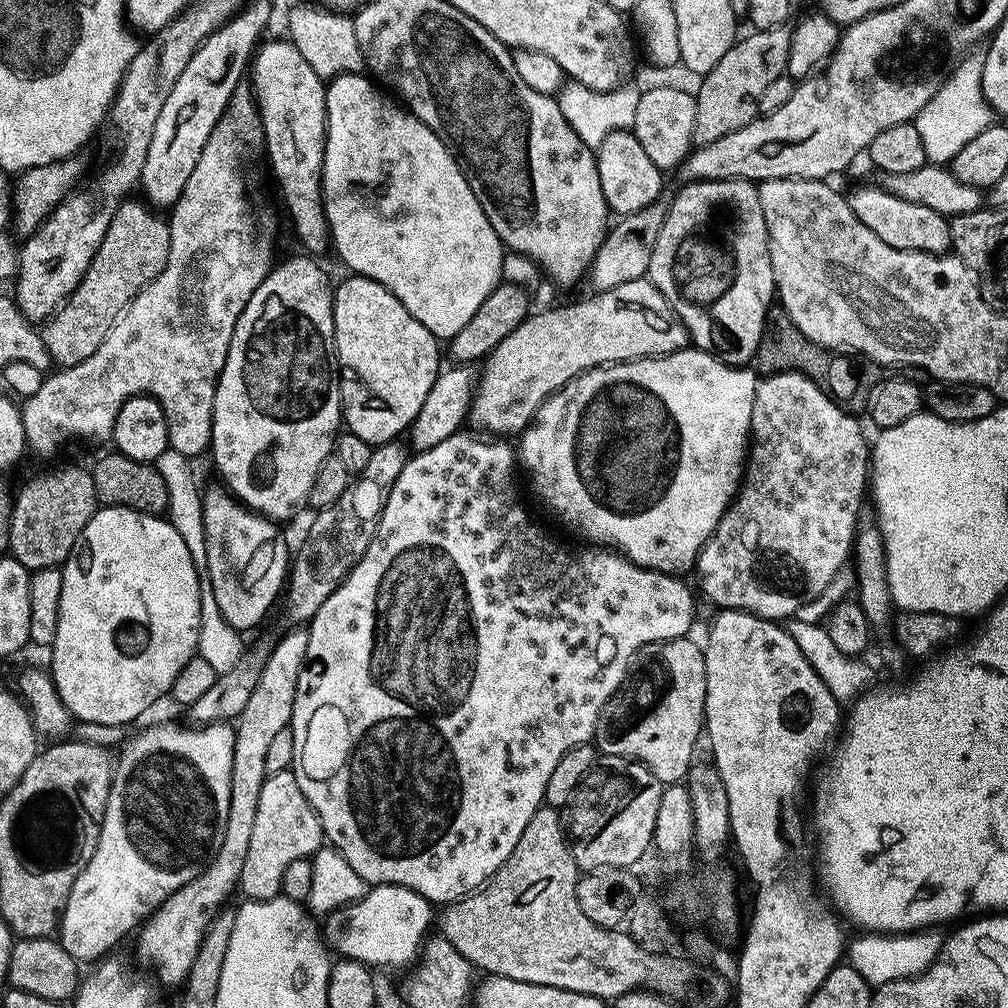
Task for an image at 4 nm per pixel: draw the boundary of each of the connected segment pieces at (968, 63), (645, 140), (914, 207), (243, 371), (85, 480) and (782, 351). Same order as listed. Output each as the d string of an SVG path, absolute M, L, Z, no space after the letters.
M968 54L964 61L952 69L952 75L945 80L940 90L926 102L914 121L918 134L922 134L922 146L926 150L926 158L930 164L951 165L954 154L970 142L970 138L978 138L982 130L986 130L994 122L994 113L982 94L983 59L979 55Z
M660 84L657 88L644 88L638 98L638 111L634 114L634 126L630 129L646 150L650 162L661 170L679 169L688 153L692 151L692 135L694 134L694 110L696 98L691 91L684 88L671 88L668 84Z
M879 186L856 188L853 192L849 191L847 197L850 210L858 214L858 222L862 222L862 226L870 226L870 230L874 230L874 234L878 234L886 246L937 254L947 253L951 249L949 217L930 210L930 206L918 206L918 202L894 198L894 194Z
M308 254L304 256L292 256L289 260L284 260L280 265L273 267L268 273L268 277L264 279L258 286L258 290L254 290L254 294L250 298L250 302L246 302L246 310L242 310L242 314L238 318L238 322L234 326L234 338L230 338L230 350L226 354L226 362L224 363L224 369L220 375L220 381L216 387L216 393L214 394L214 410L212 411L212 443L210 445L210 457L216 463L216 472L221 476L223 487L227 488L245 508L252 509L253 512L258 512L262 516L267 516L268 519L277 522L285 522L300 507L305 507L308 504L308 495L310 494L310 486L314 486L314 478L318 478L318 470L322 466L322 462L326 462L326 458L333 455L334 445L337 441L338 433L342 428L342 405L340 402L340 374L338 371L338 365L336 363L336 339L334 338L334 306L332 305L332 294L334 291L333 285L328 285L328 276L315 264L313 257Z
M68 464L65 468L52 468L45 476L30 480L16 492L12 502L12 516L9 518L10 554L22 566L32 572L43 568L60 568L69 556L76 551L76 545L90 518L96 513L98 501L94 490L94 478L87 467L79 468L76 464Z
M779 306L769 308L766 314L762 338L754 357L754 368L764 376L773 376L776 372L801 372L832 397L840 408L853 414L863 413L867 409L868 398L865 393L874 390L874 386L878 386L878 382L886 376L885 369L873 360L858 355L849 358L810 342L806 334L796 329L786 310Z

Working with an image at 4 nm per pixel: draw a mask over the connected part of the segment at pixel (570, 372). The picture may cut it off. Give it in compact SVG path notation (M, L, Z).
M647 278L622 282L622 286L588 294L585 300L564 304L561 308L548 308L545 312L533 311L517 328L510 330L510 334L506 334L506 338L502 338L502 342L498 342L498 346L494 346L494 350L483 361L484 373L479 373L476 391L472 393L467 423L473 424L471 427L481 433L495 434L500 438L507 437L507 432L519 434L531 424L547 396L552 396L583 372L600 368L604 364L621 364L647 356L665 356L671 352L680 352L689 344L686 326L670 302L666 302L664 295Z

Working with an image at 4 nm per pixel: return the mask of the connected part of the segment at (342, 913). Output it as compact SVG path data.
M378 884L367 889L365 895L361 898L361 900L354 901L352 904L347 904L343 908L339 908L336 911L330 912L327 914L326 919L322 924L322 937L323 943L327 945L329 949L333 952L336 951L335 954L337 957L343 958L345 960L357 960L358 962L362 962L363 964L368 965L369 968L373 970L379 970L379 968L404 968L407 969L409 966L415 965L423 947L424 941L428 939L430 935L430 929L428 927L433 927L434 924L434 912L432 916L432 911L434 911L434 905L432 901L428 900L422 894L418 894L414 890L410 890L406 886L398 886L397 884Z

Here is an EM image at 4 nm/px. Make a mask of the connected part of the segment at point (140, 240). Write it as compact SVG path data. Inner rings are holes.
M143 199L125 200L118 206L110 222L110 230L106 230L106 238L102 238L102 246L98 246L82 282L56 313L43 321L42 335L51 363L69 368L78 362L86 362L86 358L102 346L106 334L110 334L114 322L128 303L154 278L158 278L158 274L162 274L166 258L170 258L167 219Z

